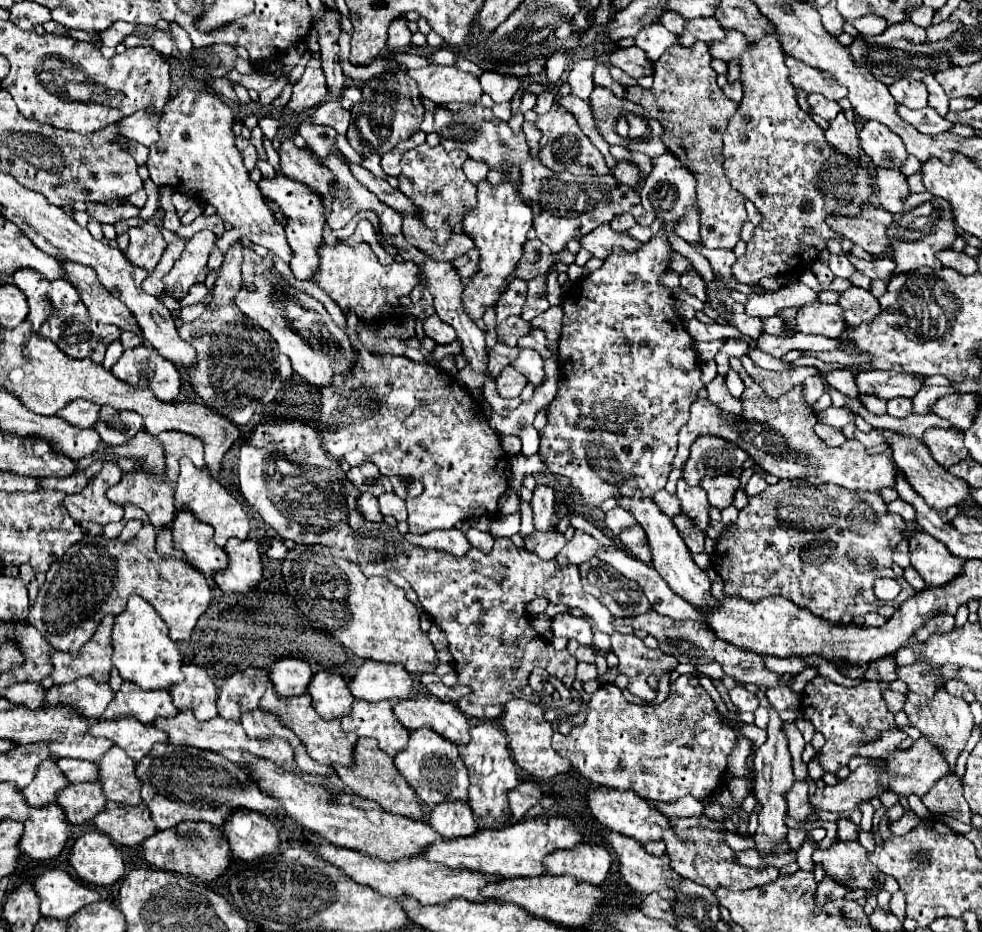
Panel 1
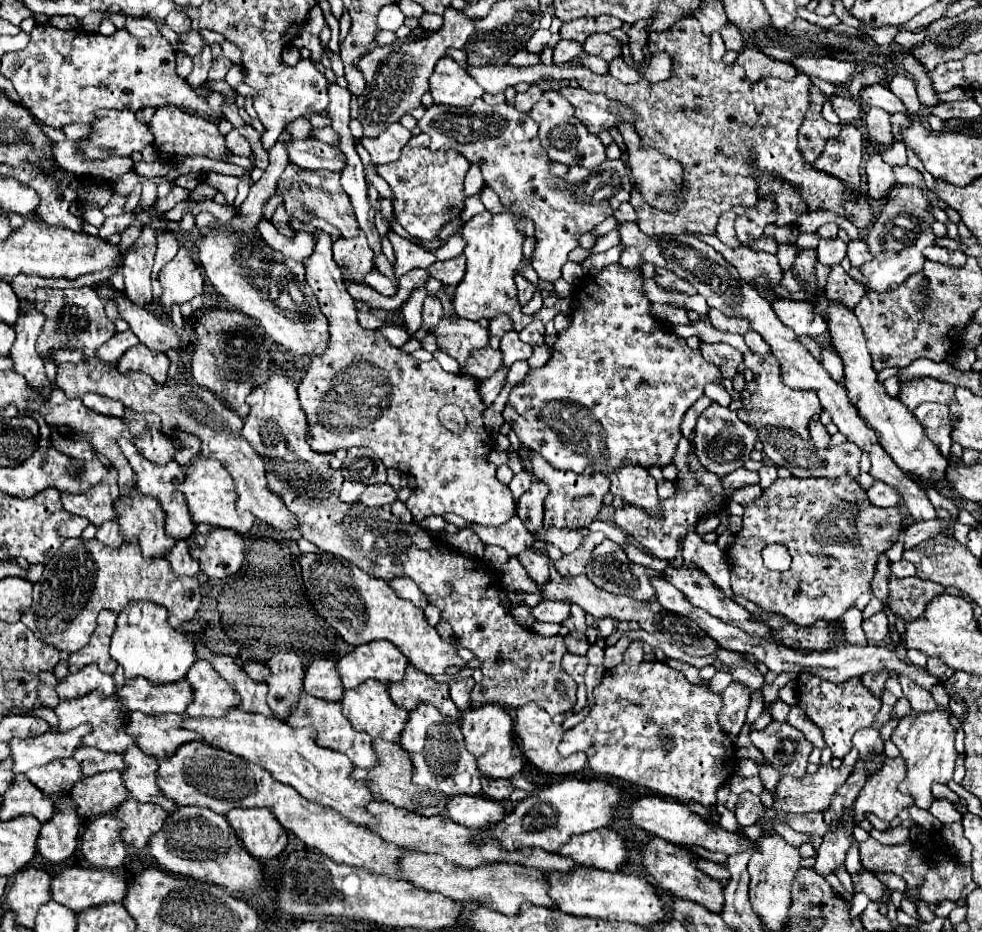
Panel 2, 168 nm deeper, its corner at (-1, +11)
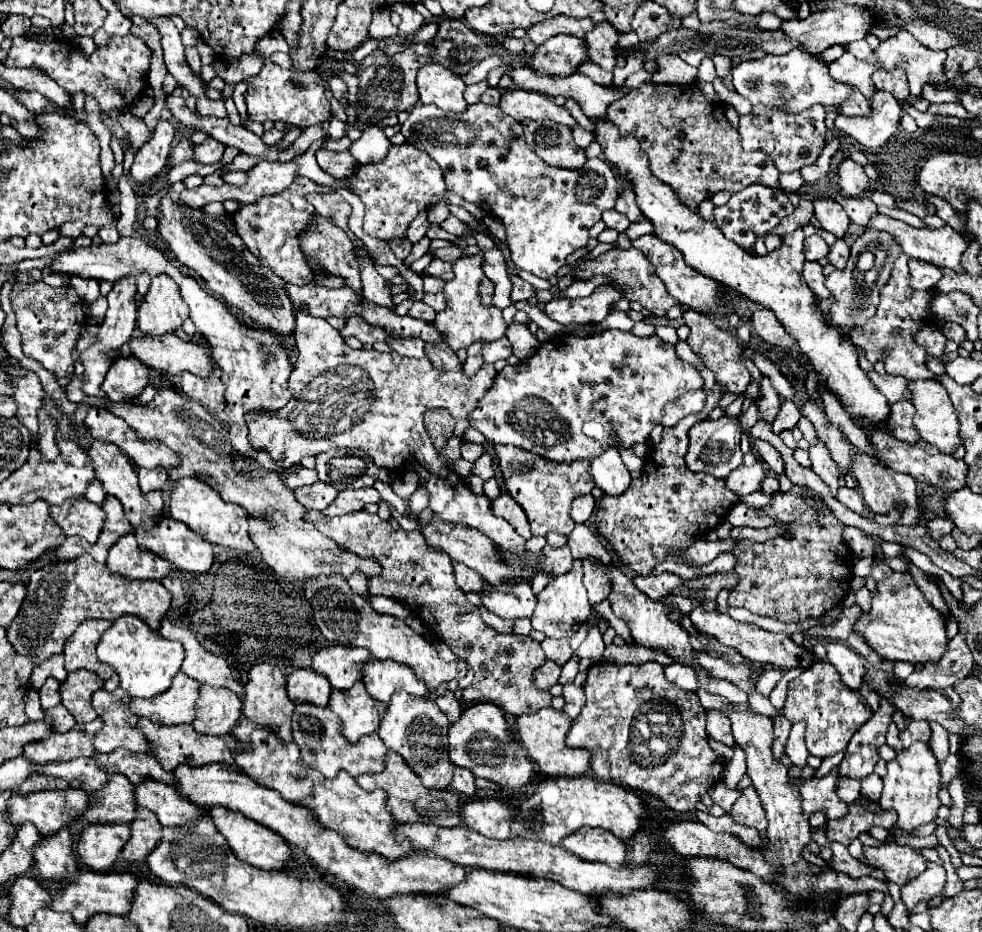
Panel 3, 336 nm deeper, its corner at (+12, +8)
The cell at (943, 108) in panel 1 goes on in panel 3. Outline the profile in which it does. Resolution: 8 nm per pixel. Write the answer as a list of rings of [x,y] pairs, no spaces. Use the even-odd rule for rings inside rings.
[[[862,40],[862,42],[850,42],[850,44],[846,44],[846,50],[850,52],[850,54],[854,54],[856,58],[860,58],[860,60],[866,60],[866,62],[870,62],[870,64],[876,64],[878,66],[878,56],[874,54],[874,50],[868,46],[868,42],[866,40]]]

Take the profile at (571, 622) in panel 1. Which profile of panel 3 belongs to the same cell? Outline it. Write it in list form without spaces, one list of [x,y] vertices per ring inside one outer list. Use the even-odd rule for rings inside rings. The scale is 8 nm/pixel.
[[[518,580],[512,592],[498,590],[494,586],[484,590],[482,604],[504,620],[522,620],[522,618],[532,618],[538,598],[534,596],[530,582]]]

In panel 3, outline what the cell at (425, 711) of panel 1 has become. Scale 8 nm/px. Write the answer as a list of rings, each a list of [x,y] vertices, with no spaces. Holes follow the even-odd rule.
[[[372,660],[364,666],[364,686],[374,700],[384,704],[390,702],[396,690],[406,690],[412,696],[430,700],[430,690],[414,674],[414,670],[392,660]]]

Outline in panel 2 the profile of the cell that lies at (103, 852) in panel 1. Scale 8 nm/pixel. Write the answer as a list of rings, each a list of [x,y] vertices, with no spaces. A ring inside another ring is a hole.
[[[103,815],[93,819],[85,833],[81,835],[81,853],[83,857],[97,869],[117,869],[123,865],[125,861],[125,843],[121,839],[121,831],[123,831],[123,823],[119,823],[119,819],[111,817],[111,815]]]

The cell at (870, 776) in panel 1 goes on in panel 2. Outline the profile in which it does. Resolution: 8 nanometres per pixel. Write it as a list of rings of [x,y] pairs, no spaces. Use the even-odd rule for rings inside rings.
[[[819,765],[819,769],[813,775],[785,775],[775,787],[773,809],[801,815],[825,811],[833,793],[845,783],[851,771],[853,767],[849,765],[841,765],[839,769],[833,769],[831,765]]]

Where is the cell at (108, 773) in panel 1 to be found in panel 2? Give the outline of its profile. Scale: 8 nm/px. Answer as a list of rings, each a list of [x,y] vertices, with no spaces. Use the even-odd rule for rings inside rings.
[[[135,743],[125,751],[127,771],[123,773],[123,783],[129,789],[129,795],[141,803],[159,803],[167,813],[175,813],[179,809],[177,803],[171,803],[165,795],[161,795],[155,783],[157,759],[145,755]]]

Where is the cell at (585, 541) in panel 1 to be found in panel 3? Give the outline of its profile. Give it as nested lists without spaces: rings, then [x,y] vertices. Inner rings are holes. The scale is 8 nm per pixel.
[[[582,559],[572,562],[572,570],[566,574],[556,576],[538,596],[538,606],[534,610],[534,618],[532,618],[532,628],[544,632],[550,638],[562,638],[566,634],[566,630],[574,624],[574,622],[585,622],[591,615],[597,614],[592,608],[592,604],[586,598],[586,588],[582,586]]]

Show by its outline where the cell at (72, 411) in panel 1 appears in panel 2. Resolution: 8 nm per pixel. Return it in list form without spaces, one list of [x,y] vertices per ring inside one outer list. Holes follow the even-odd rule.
[[[87,393],[81,399],[83,399],[83,405],[89,411],[99,413],[99,415],[107,415],[107,417],[117,417],[117,419],[125,421],[125,407],[123,407],[123,403],[107,399],[103,395],[95,395],[95,393]]]

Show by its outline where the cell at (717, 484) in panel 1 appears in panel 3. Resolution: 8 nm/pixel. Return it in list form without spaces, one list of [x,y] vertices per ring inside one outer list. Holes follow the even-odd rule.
[[[754,464],[754,466],[738,466],[728,478],[724,478],[724,484],[728,490],[732,490],[738,496],[750,494],[760,490],[760,482],[764,480],[764,468],[762,464]]]

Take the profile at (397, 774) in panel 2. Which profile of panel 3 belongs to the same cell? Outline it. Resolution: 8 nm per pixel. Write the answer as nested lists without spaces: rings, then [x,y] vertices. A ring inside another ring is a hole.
[[[388,752],[386,754],[386,766],[382,772],[378,774],[362,774],[356,778],[358,786],[362,786],[364,790],[376,790],[382,788],[388,794],[388,810],[394,816],[396,822],[426,822],[426,824],[438,824],[438,826],[446,826],[446,828],[454,828],[458,826],[458,806],[460,806],[460,798],[454,792],[442,792],[442,790],[426,790],[418,778],[418,774],[414,774],[406,762],[402,762],[400,754]]]

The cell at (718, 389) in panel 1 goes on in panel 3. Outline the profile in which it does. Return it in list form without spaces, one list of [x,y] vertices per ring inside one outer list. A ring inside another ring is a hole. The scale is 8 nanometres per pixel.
[[[722,416],[718,420],[704,418],[690,428],[688,436],[690,436],[690,446],[686,454],[686,466],[690,470],[706,472],[712,474],[714,478],[724,478],[742,464],[742,452],[740,452],[742,426],[738,424],[736,418],[728,418],[728,416]]]

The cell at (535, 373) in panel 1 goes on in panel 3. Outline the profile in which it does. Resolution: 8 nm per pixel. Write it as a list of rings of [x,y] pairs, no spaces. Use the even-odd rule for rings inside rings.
[[[504,336],[504,338],[498,338],[494,342],[484,342],[482,354],[484,354],[486,364],[494,364],[500,358],[510,358],[512,356],[512,346],[510,346],[508,338]]]

